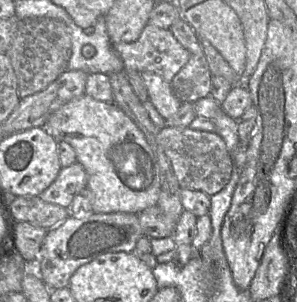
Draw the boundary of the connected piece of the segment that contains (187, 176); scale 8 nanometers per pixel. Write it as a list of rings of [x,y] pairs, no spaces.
[[[164,127],[159,130],[157,143],[168,157],[182,189],[200,191],[211,197],[220,192],[230,180],[234,163],[224,140],[218,134],[189,127]]]

